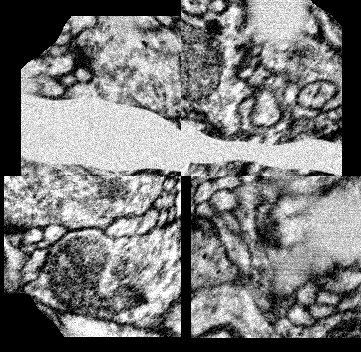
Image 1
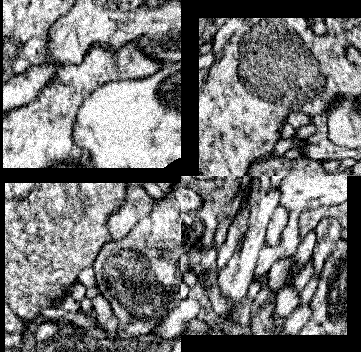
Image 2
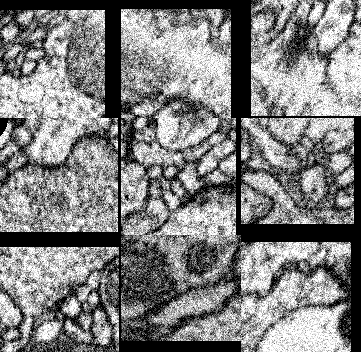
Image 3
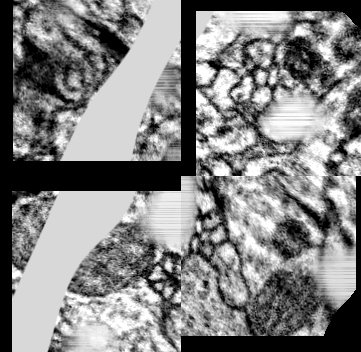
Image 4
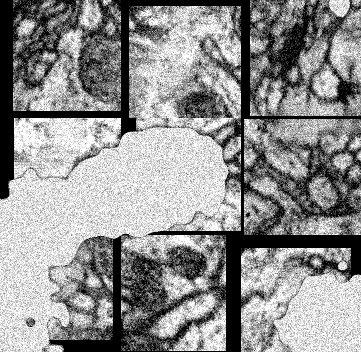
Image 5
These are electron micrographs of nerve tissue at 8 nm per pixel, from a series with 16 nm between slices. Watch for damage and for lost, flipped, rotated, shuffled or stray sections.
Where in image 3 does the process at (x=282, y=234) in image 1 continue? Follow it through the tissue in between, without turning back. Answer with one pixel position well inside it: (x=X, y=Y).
(x=289, y=126)

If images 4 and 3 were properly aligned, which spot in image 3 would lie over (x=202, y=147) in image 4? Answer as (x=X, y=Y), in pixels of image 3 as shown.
(x=254, y=126)

